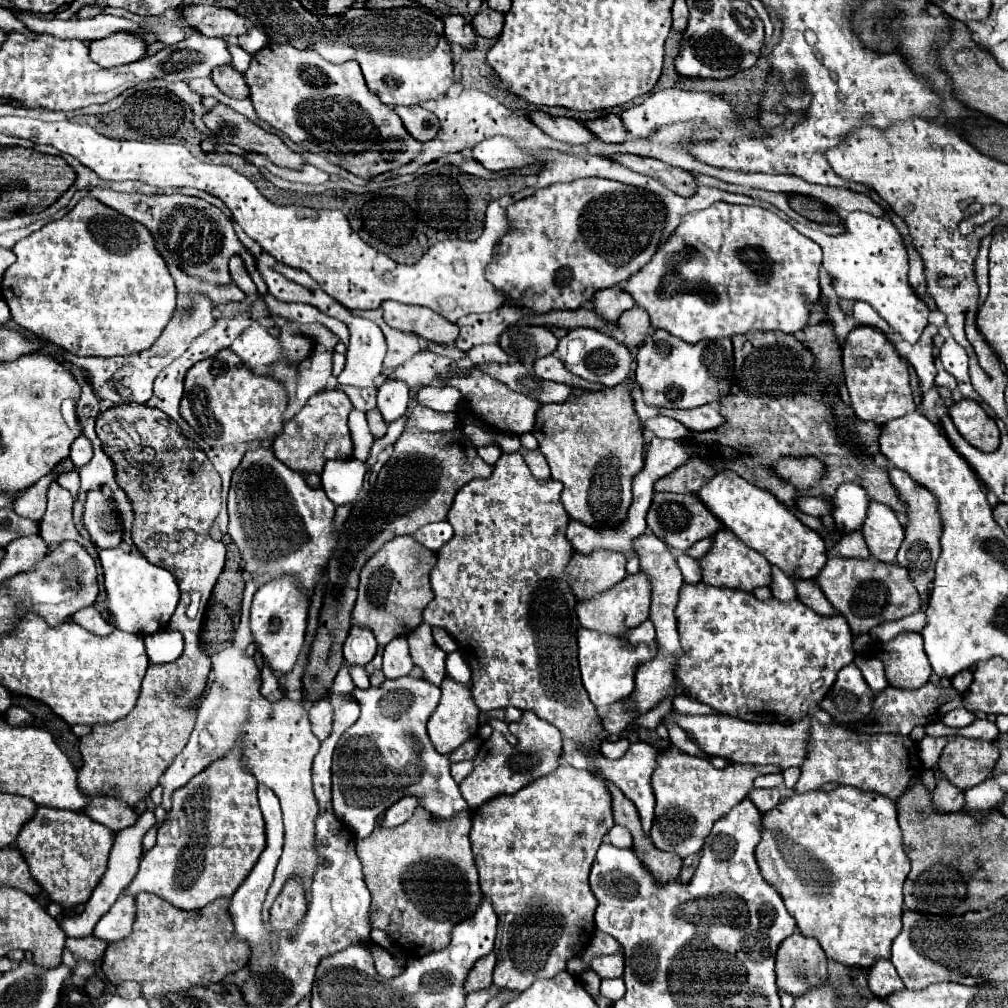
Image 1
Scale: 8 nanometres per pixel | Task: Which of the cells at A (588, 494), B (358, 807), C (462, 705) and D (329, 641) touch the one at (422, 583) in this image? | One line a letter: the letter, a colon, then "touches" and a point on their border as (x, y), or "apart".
A: apart
B: touches (415, 627)
C: apart
D: touches (364, 565)

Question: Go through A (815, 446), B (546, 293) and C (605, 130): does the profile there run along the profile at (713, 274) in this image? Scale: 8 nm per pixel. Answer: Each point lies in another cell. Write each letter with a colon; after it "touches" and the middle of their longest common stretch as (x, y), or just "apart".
A: touches (762, 330)
B: touches (645, 263)
C: apart

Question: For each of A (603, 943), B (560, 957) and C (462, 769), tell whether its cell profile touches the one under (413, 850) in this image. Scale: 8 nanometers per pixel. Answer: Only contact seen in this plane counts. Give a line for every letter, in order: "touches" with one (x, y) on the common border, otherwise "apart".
A: apart
B: touches (472, 854)
C: apart

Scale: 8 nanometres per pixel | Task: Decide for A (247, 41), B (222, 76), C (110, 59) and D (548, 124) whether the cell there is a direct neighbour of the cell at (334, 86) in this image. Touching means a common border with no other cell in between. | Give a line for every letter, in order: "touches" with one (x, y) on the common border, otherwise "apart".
A: touches (260, 49)
B: touches (247, 85)
C: apart
D: apart

